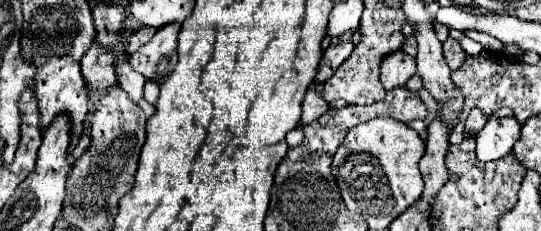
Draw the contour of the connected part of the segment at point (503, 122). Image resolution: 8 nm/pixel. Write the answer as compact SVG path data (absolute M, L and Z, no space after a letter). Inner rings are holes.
M490 117L484 129L476 135L478 161L496 161L512 153L520 137L522 125L514 117Z

